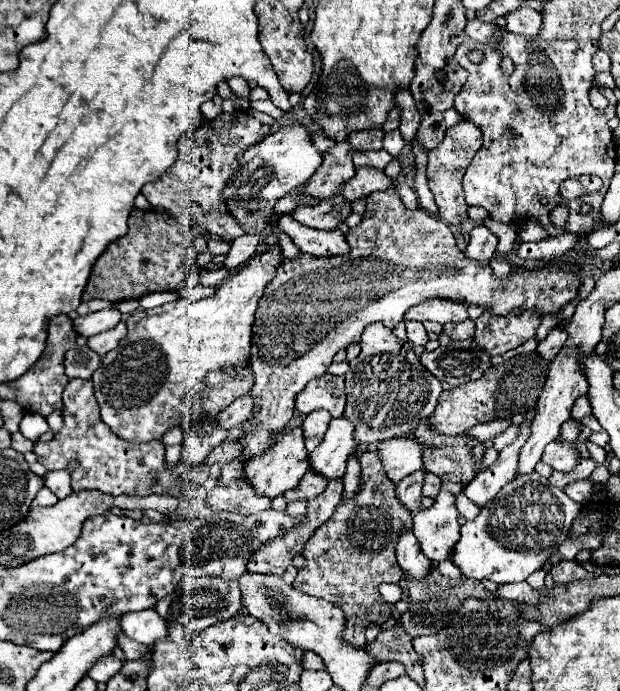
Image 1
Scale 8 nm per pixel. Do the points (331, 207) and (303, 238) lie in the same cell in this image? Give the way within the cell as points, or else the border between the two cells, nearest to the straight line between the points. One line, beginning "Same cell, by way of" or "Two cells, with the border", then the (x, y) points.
Two cells, with the border (291, 214), (294, 220), (297, 220), (300, 224), (304, 224), (304, 226), (310, 228), (317, 228), (320, 230), (335, 230), (338, 227)

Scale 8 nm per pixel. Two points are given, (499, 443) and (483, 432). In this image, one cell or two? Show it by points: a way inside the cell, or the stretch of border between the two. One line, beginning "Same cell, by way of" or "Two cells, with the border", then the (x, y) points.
Two cells, with the border (494, 441), (494, 438), (496, 438), (498, 434), (502, 434), (502, 432), (505, 432), (514, 422)

